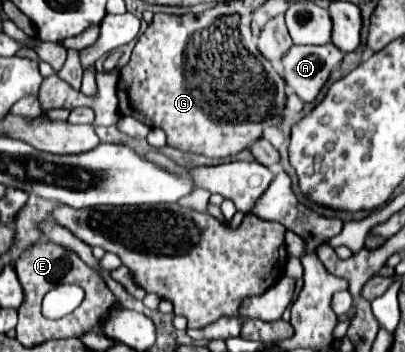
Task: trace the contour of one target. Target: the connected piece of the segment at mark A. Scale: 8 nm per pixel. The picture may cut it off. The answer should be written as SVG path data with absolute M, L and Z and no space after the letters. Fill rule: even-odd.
M333 43L321 47L293 45L283 57L285 81L305 103L313 103L329 79L331 67L341 61L343 53Z

